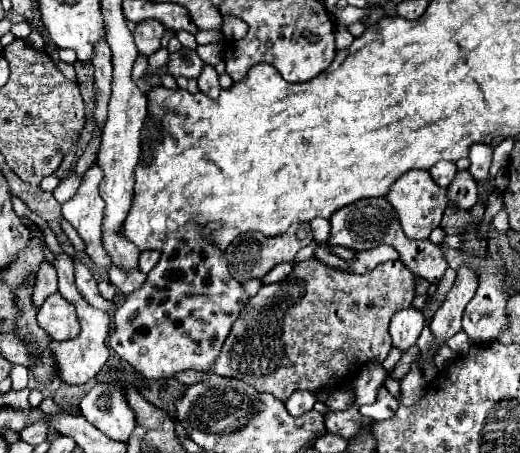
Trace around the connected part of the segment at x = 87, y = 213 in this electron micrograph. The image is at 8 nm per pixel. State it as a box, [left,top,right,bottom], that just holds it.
[61,164,111,268]

